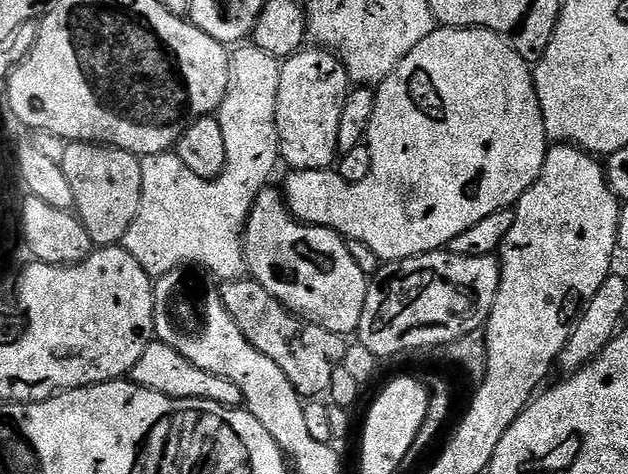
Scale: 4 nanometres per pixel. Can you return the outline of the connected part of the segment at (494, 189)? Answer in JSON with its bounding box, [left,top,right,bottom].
[281,27,549,261]

